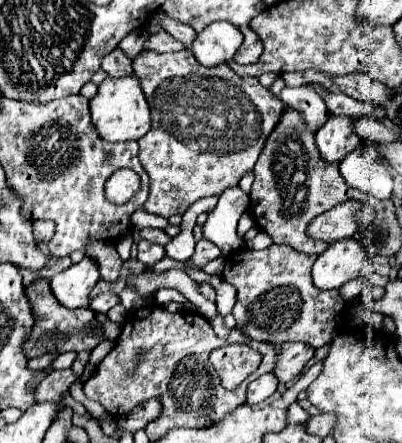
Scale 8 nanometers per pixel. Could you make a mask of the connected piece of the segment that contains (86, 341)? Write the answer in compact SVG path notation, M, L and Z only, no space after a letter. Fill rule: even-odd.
M39 280L33 286L29 286L27 296L31 300L33 314L37 316L31 338L25 344L25 352L29 358L37 358L37 356L43 356L49 352L71 352L71 350L73 352L83 352L83 350L91 352L99 342L117 340L121 334L121 326L111 322L105 314L93 312L91 308L77 308L77 310L63 308L59 302L55 302L47 280Z

